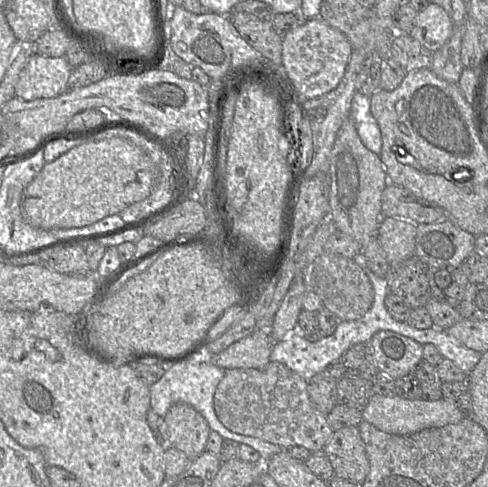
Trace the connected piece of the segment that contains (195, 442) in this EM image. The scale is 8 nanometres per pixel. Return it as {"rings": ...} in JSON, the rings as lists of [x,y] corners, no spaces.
{"rings":[[[186,403],[173,404],[164,416],[169,445],[184,452],[190,459],[206,450],[211,428],[203,415]]]}

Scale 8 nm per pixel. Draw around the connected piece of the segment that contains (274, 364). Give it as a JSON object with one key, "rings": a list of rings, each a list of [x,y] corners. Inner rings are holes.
{"rings":[[[270,361],[261,369],[225,369],[214,394],[214,410],[231,432],[256,437],[283,449],[302,446],[311,453],[321,451],[334,430],[328,423],[327,415],[313,406],[307,385],[304,378],[277,361]]]}

